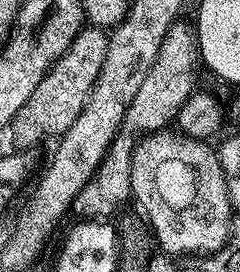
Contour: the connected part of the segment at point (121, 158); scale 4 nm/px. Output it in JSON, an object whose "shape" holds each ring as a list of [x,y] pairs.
{"shape":[[[179,21],[174,24],[174,27],[169,30],[167,37],[164,38],[164,43],[159,49],[159,57],[155,57],[155,65],[151,65],[150,71],[147,73],[147,78],[143,80],[143,85],[139,85],[139,93],[135,93],[135,101],[131,101],[131,105],[127,105],[125,107],[125,116],[123,117],[123,121],[121,122],[121,128],[117,130],[117,136],[113,138],[111,141],[111,145],[107,149],[107,153],[103,157],[103,161],[97,168],[95,169],[95,173],[90,177],[89,180],[83,185],[81,189],[79,189],[79,193],[73,199],[73,205],[71,208],[72,214],[77,214],[76,217],[78,220],[81,221],[105,221],[108,220],[110,217],[109,215],[113,215],[116,213],[117,210],[120,209],[121,206],[124,205],[125,202],[130,202],[131,199],[131,161],[133,160],[133,150],[137,148],[138,142],[145,138],[146,135],[155,135],[158,131],[163,131],[168,128],[170,124],[176,120],[177,114],[179,114],[182,105],[186,101],[188,101],[189,96],[194,94],[195,87],[193,87],[193,70],[199,67],[199,52],[197,50],[197,36],[195,34],[194,28],[192,26],[189,27],[185,24],[185,21]]]}

